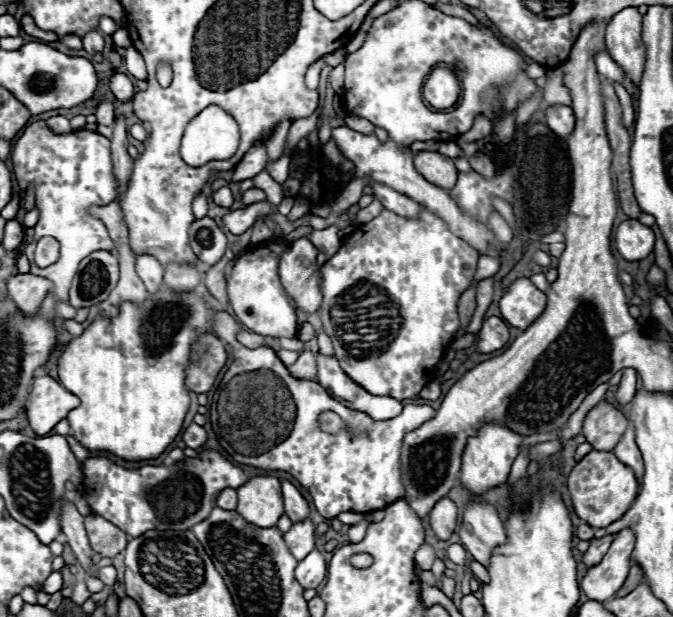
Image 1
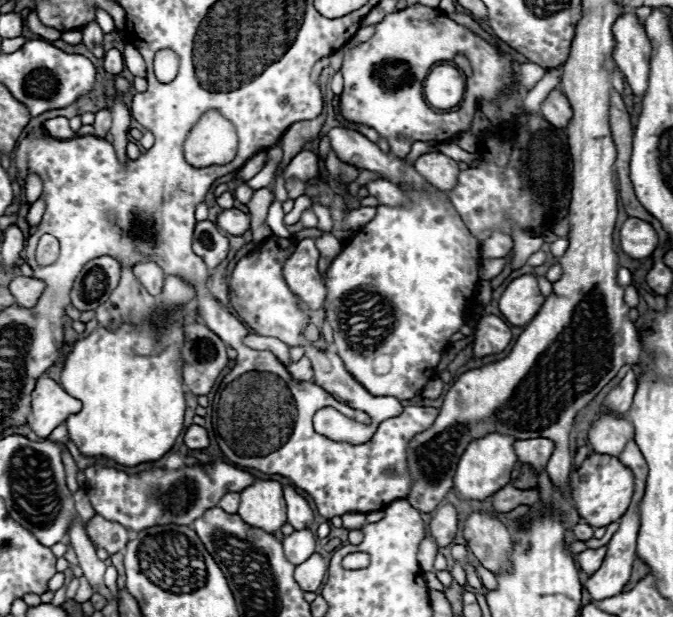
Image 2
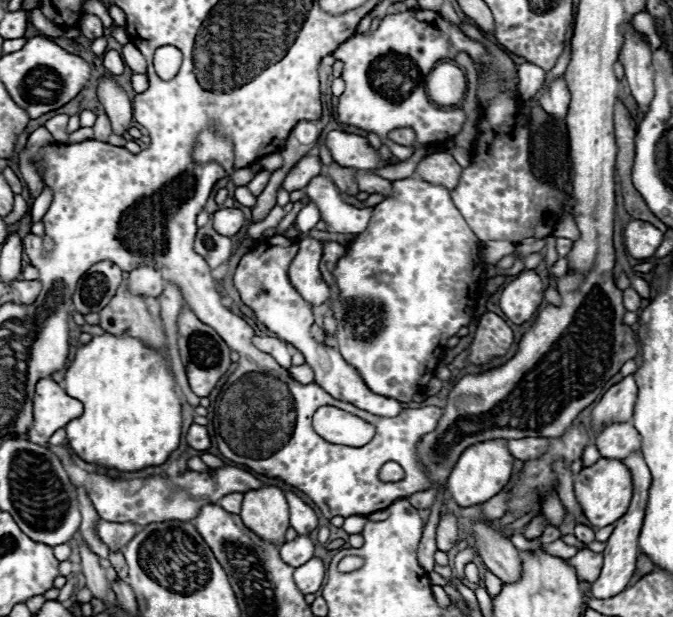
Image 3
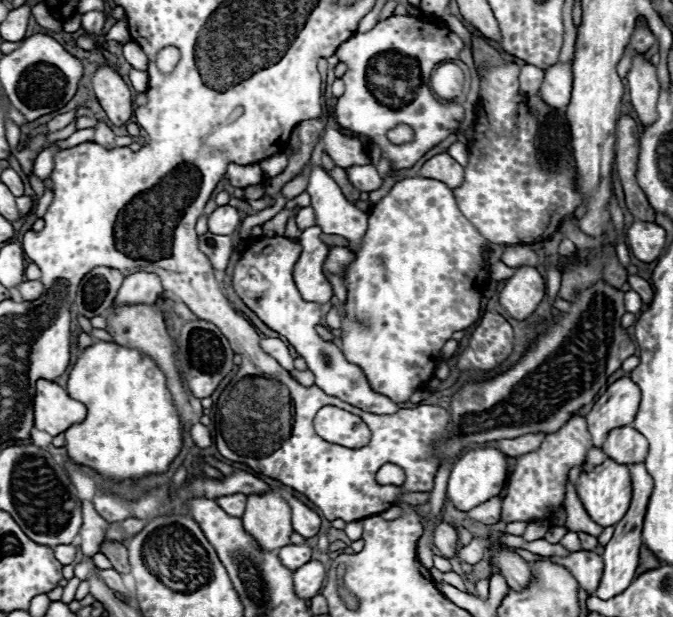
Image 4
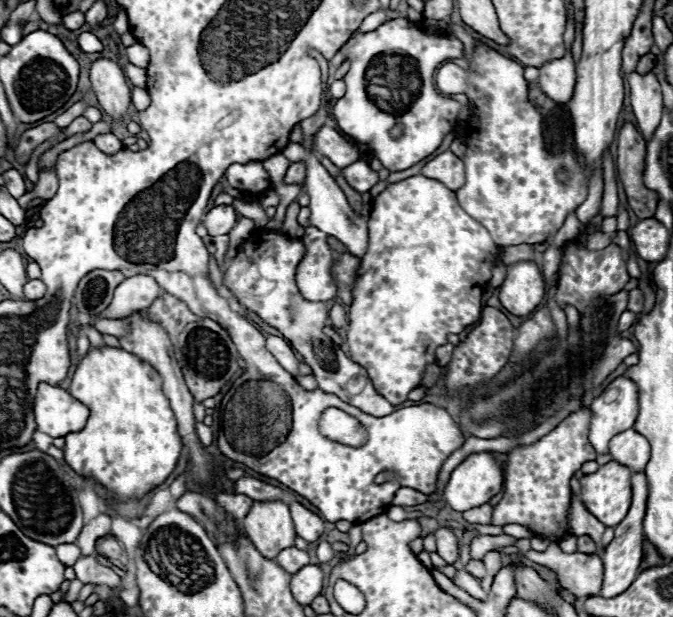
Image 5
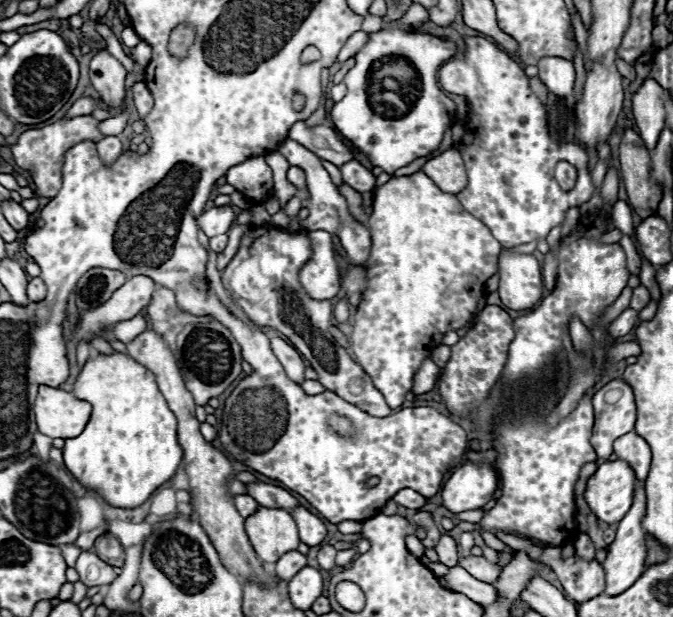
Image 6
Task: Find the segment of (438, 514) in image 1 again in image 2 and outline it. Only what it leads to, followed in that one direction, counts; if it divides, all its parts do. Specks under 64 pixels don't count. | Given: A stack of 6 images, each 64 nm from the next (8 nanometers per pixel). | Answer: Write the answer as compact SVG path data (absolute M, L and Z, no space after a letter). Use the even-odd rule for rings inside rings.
M442 504L436 508L432 522L430 522L430 532L436 538L438 546L450 546L454 536L456 536L458 527L457 511L450 504Z

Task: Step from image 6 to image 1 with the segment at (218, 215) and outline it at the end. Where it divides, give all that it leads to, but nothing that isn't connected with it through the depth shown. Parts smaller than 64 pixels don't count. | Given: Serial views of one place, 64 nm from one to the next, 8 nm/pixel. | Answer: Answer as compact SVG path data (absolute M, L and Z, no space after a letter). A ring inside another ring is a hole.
M270 202L252 204L252 206L246 206L246 208L240 208L240 210L230 210L230 212L222 218L222 222L224 222L224 226L226 226L232 234L240 236L240 234L244 234L244 232L256 222L256 218L258 218L260 214L266 214L266 216L270 214Z

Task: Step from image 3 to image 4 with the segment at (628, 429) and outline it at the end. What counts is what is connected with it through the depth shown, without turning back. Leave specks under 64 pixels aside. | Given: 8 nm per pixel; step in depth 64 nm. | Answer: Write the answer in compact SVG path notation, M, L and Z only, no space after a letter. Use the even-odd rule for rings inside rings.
M632 426L616 428L606 436L602 450L618 464L640 464L648 454L648 440Z

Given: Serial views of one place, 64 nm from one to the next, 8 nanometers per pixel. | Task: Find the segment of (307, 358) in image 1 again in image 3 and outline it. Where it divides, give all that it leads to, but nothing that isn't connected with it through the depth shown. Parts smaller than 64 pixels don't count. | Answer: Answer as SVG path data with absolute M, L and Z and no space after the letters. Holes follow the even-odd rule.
M304 364L304 366L292 366L290 374L292 374L294 380L298 380L302 384L314 382L314 372L312 372L312 368L308 368L308 364Z

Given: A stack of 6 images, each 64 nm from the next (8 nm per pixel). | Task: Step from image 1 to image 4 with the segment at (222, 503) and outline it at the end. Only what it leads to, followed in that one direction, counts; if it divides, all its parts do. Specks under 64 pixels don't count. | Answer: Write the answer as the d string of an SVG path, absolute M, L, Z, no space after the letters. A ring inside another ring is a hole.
M232 494L232 496L220 496L220 498L216 498L216 502L226 514L230 514L234 518L242 518L242 514L246 510L246 498L248 498L246 494Z

